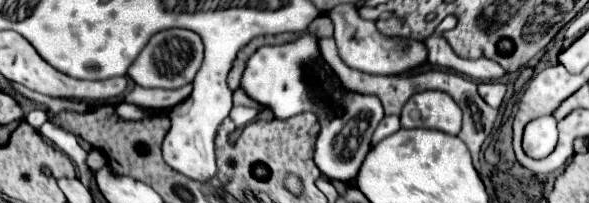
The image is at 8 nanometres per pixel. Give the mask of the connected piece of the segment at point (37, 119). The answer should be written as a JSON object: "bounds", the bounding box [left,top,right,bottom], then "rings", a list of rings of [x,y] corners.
{"bounds":[25,110,49,130],"rings":[[[33,110],[33,112],[29,112],[29,114],[27,114],[27,118],[25,118],[25,120],[27,120],[27,124],[29,124],[29,126],[33,126],[33,128],[37,130],[43,122],[47,122],[47,118],[49,118],[49,114],[47,114],[45,110]]]}

